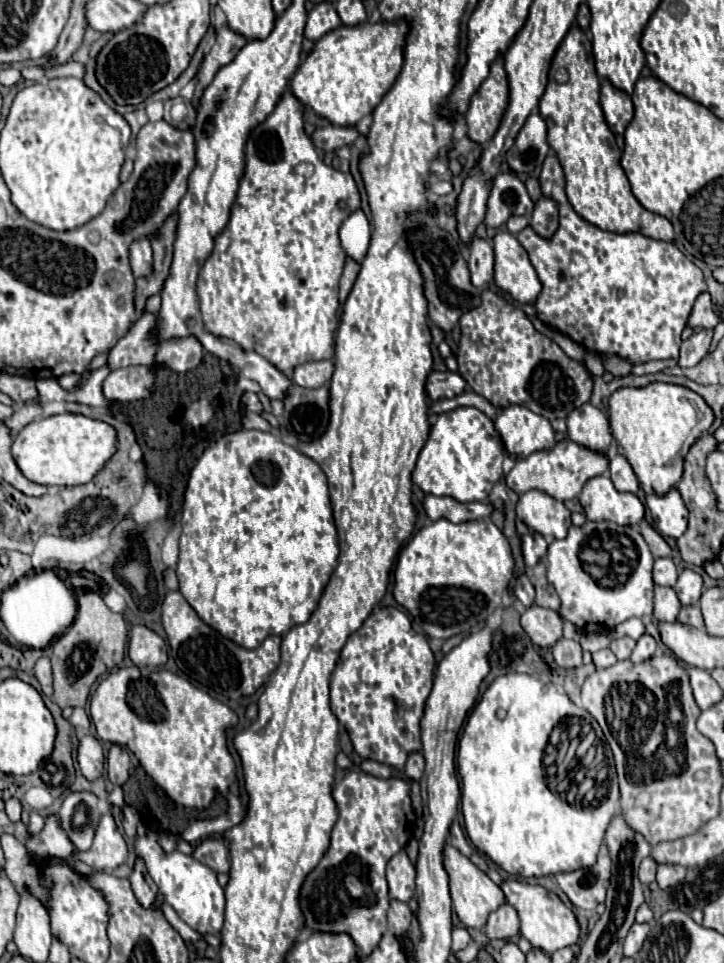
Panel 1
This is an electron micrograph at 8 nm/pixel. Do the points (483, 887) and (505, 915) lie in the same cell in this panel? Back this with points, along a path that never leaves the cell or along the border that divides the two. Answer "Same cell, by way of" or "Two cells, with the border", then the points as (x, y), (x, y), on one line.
Two cells, with the border (483, 930), (486, 927), (489, 915), (492, 912), (498, 910), (498, 908), (500, 908), (502, 904), (506, 903)

